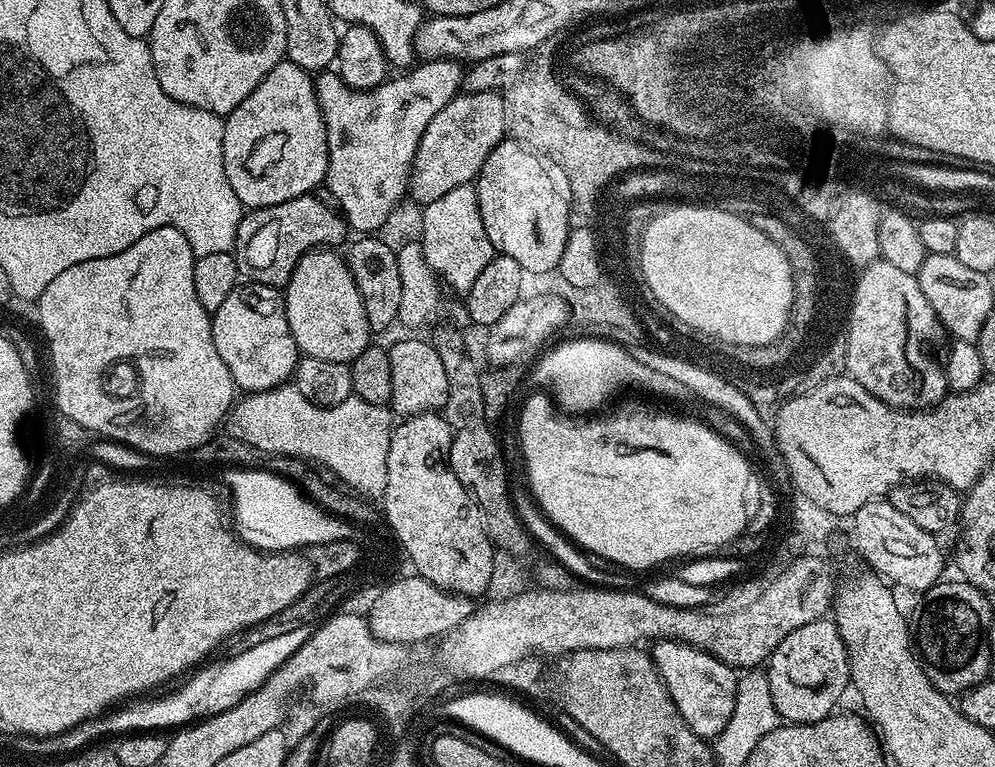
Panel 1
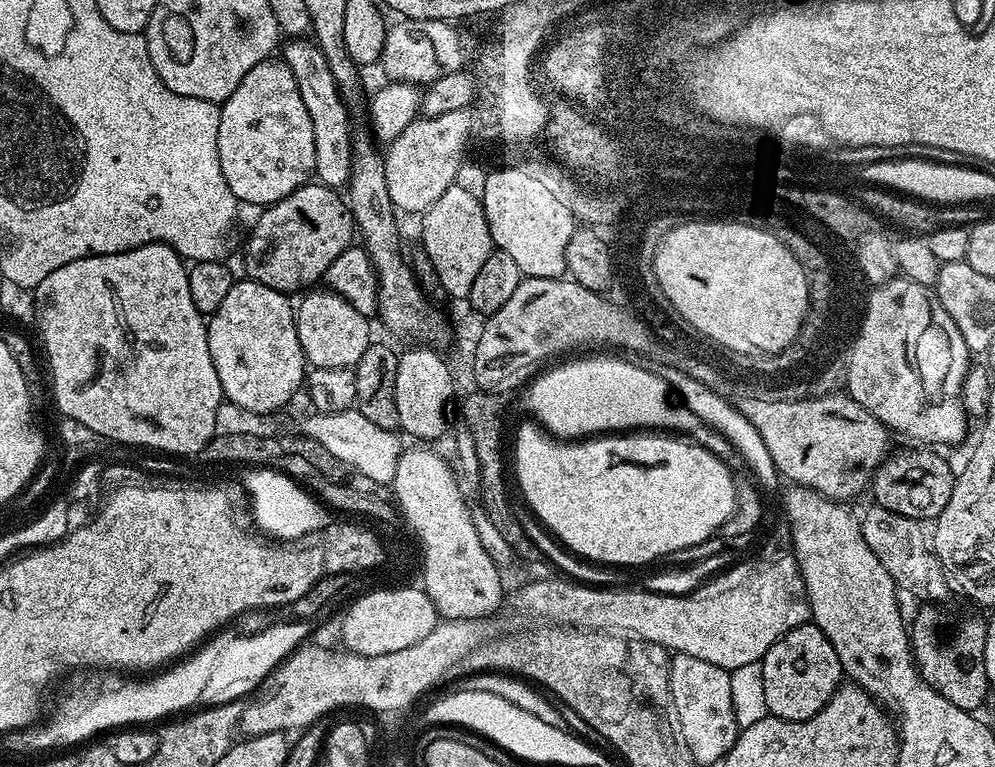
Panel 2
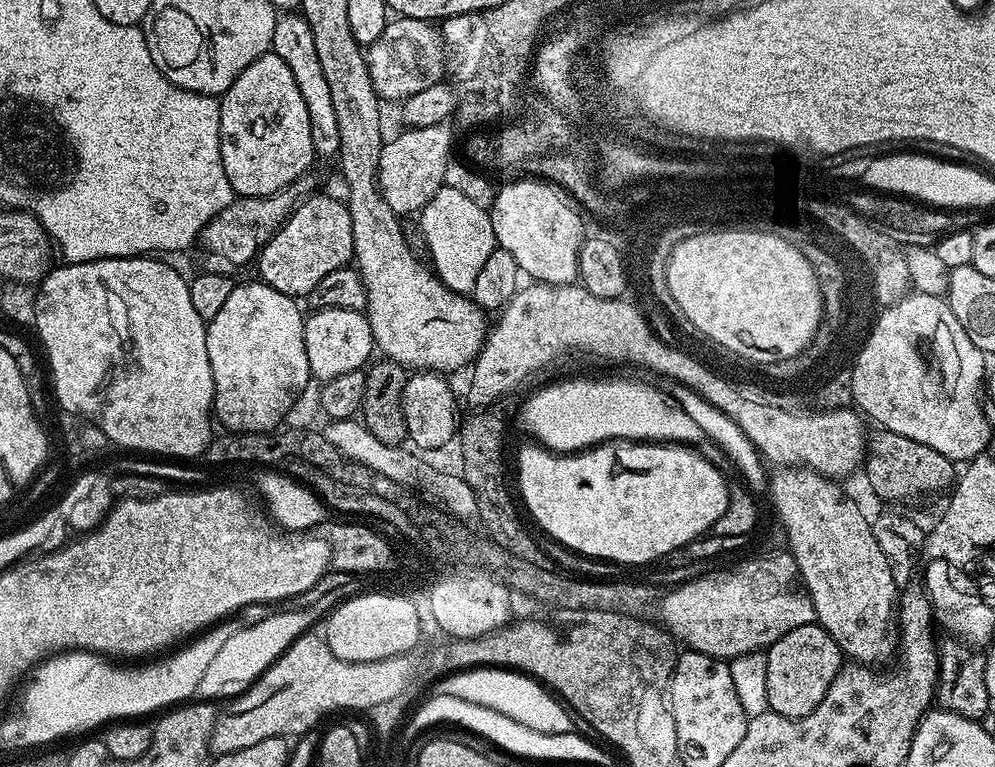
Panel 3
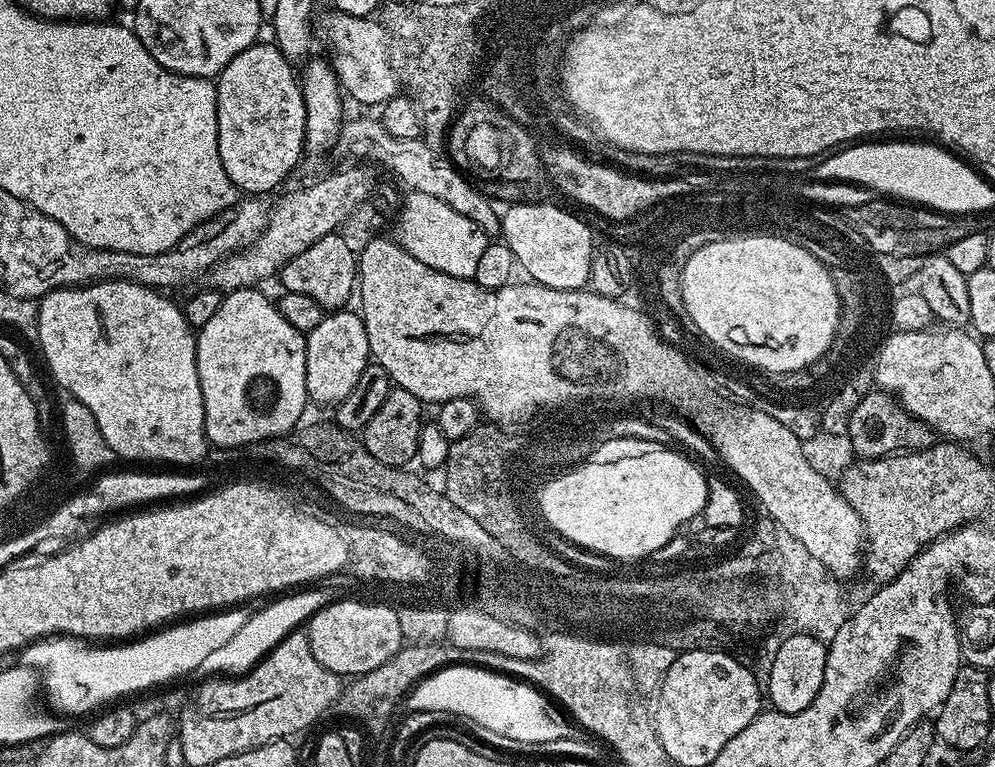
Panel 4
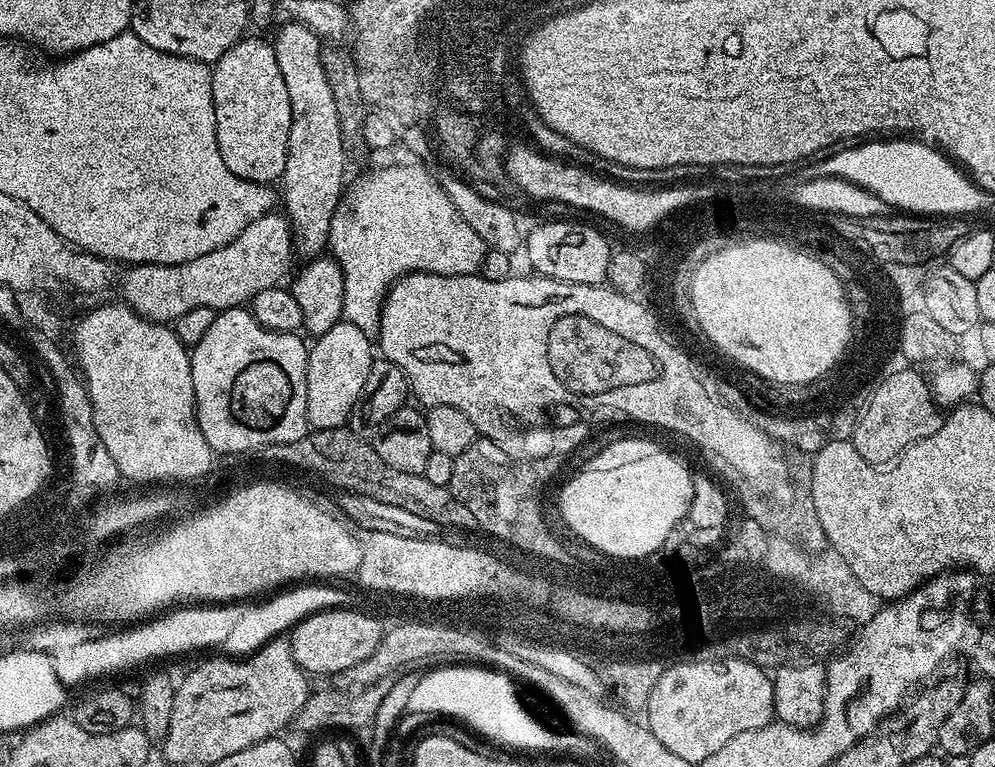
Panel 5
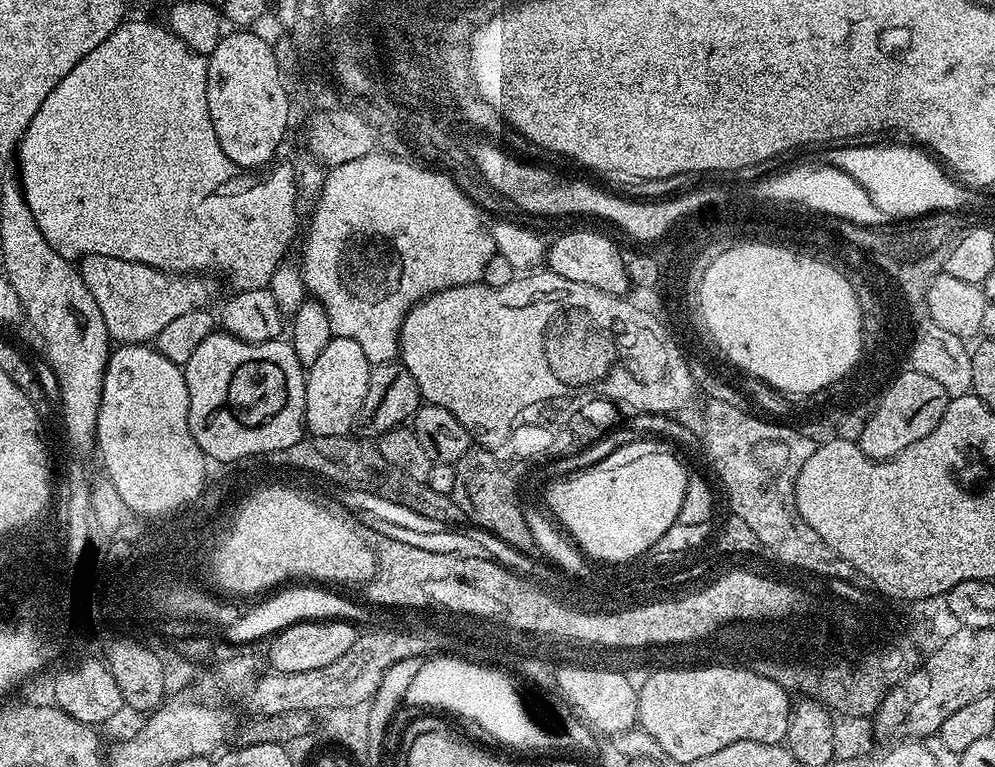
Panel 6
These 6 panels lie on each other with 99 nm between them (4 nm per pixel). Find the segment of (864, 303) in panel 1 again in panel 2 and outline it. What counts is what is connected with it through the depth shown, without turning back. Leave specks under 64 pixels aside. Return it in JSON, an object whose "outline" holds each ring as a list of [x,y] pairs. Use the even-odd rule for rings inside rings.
{"outline":[[[893,278],[879,287],[873,287],[866,296],[852,358],[846,362],[847,395],[852,396],[858,406],[870,410],[870,414],[874,414],[874,418],[878,418],[885,428],[909,436],[912,439],[909,441],[924,446],[960,444],[970,423],[970,417],[964,411],[964,390],[958,390],[958,386],[964,386],[962,370],[950,372],[946,390],[940,398],[928,400],[928,394],[906,394],[904,356],[896,356],[890,342],[902,342],[902,334],[906,340],[914,340],[916,334],[912,332],[916,330],[926,330],[928,334],[954,334],[954,318],[946,314],[942,302],[930,291],[929,285]]]}

